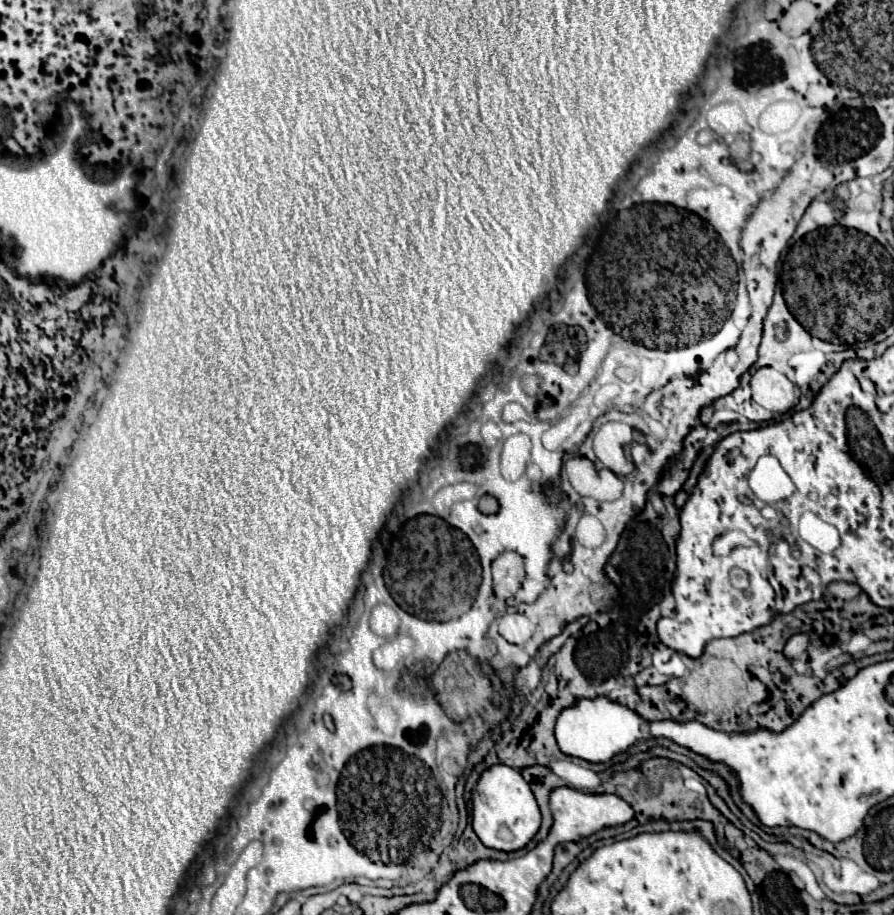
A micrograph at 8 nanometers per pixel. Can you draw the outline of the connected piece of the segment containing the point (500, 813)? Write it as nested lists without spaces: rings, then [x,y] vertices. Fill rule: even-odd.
[[[495,764],[481,772],[473,790],[471,826],[485,846],[505,852],[523,848],[537,834],[541,826],[541,812],[529,784],[523,780],[519,770],[505,764]]]

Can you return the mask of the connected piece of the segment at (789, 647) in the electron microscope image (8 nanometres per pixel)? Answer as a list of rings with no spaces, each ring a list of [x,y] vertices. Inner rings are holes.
[[[791,636],[787,642],[785,642],[785,648],[783,648],[783,654],[787,660],[795,660],[799,656],[803,656],[809,648],[809,636]]]

